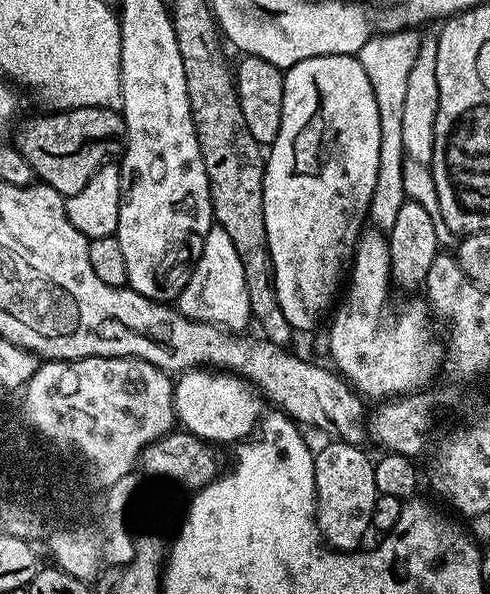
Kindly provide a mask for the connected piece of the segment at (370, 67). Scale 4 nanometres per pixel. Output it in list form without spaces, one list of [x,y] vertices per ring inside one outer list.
[[[406,29],[403,31],[386,31],[378,33],[370,37],[369,40],[363,45],[363,49],[357,52],[357,60],[363,65],[363,73],[367,73],[367,81],[371,81],[371,93],[375,93],[375,105],[379,109],[379,173],[375,177],[375,193],[371,193],[371,205],[369,206],[369,214],[367,216],[368,222],[372,224],[376,230],[382,233],[388,233],[389,230],[395,225],[395,216],[399,213],[399,209],[405,203],[405,190],[403,189],[403,165],[407,158],[404,151],[403,138],[402,138],[402,114],[403,114],[403,101],[406,100],[407,81],[410,79],[411,69],[415,66],[416,55],[420,51],[421,35],[416,30]]]

